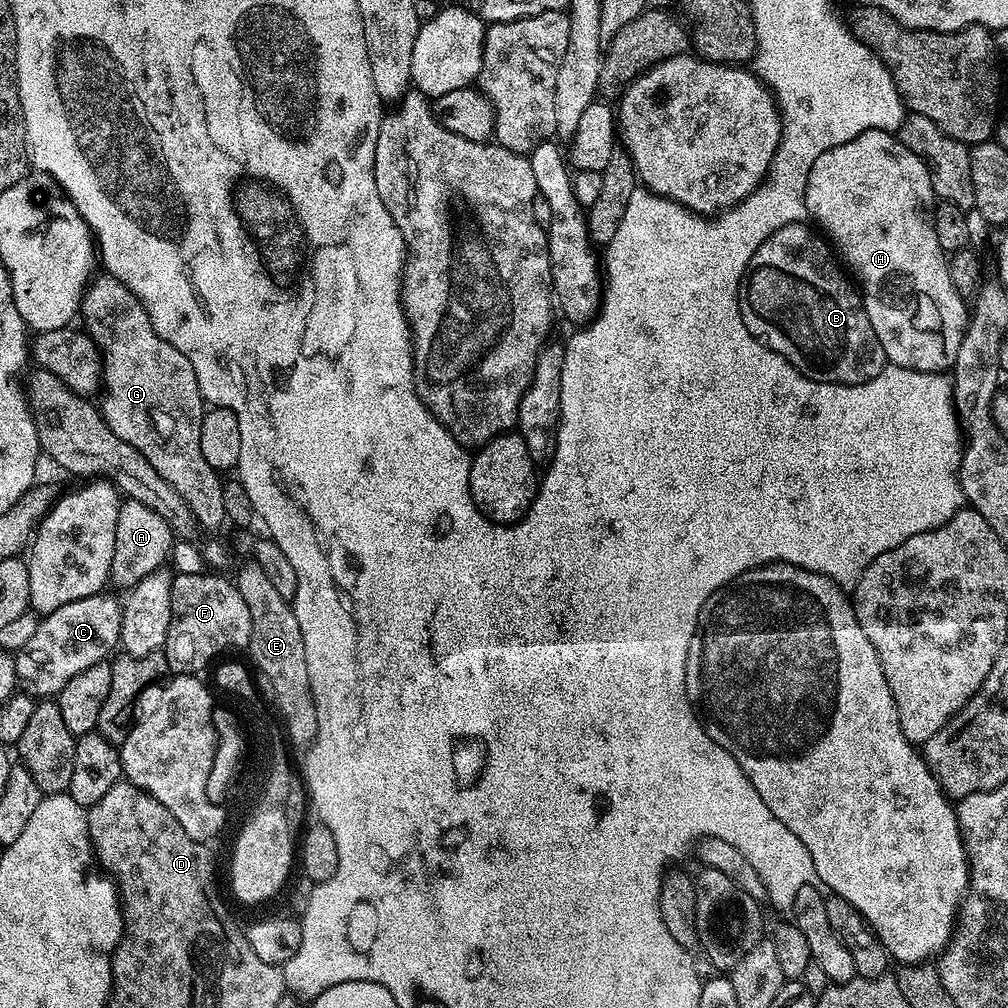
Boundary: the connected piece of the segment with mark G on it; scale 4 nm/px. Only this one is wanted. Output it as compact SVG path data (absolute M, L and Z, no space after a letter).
M107 274L97 275L84 289L84 297L80 299L79 319L84 319L83 331L91 336L99 349L103 361L102 395L98 400L100 414L106 426L122 438L122 442L130 442L145 456L146 462L182 494L182 502L194 514L201 529L216 528L225 523L224 507L222 506L222 490L225 481L221 473L215 472L202 458L202 438L206 435L204 428L204 408L206 401L200 392L198 378L194 366L190 366L190 358L182 354L182 350L174 350L166 338L162 338L152 328L150 318L140 300L118 278Z

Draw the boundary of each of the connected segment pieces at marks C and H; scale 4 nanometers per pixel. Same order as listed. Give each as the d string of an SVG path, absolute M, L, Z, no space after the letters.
M101 594L90 598L78 598L78 602L66 602L66 606L58 606L58 610L54 610L39 621L30 642L22 646L14 656L19 687L29 696L33 698L59 697L66 682L70 682L74 674L82 674L82 670L90 670L90 666L105 663L117 651L120 643L122 604L119 599L115 600L114 597L108 595Z
M866 130L814 161L804 197L811 219L824 227L823 235L834 245L839 259L846 264L848 260L850 272L852 267L851 275L858 281L870 326L882 342L887 363L919 372L947 373L956 363L960 342L957 333L948 332L948 261L938 246L938 234L934 234L934 193L922 158L910 151L899 135Z

